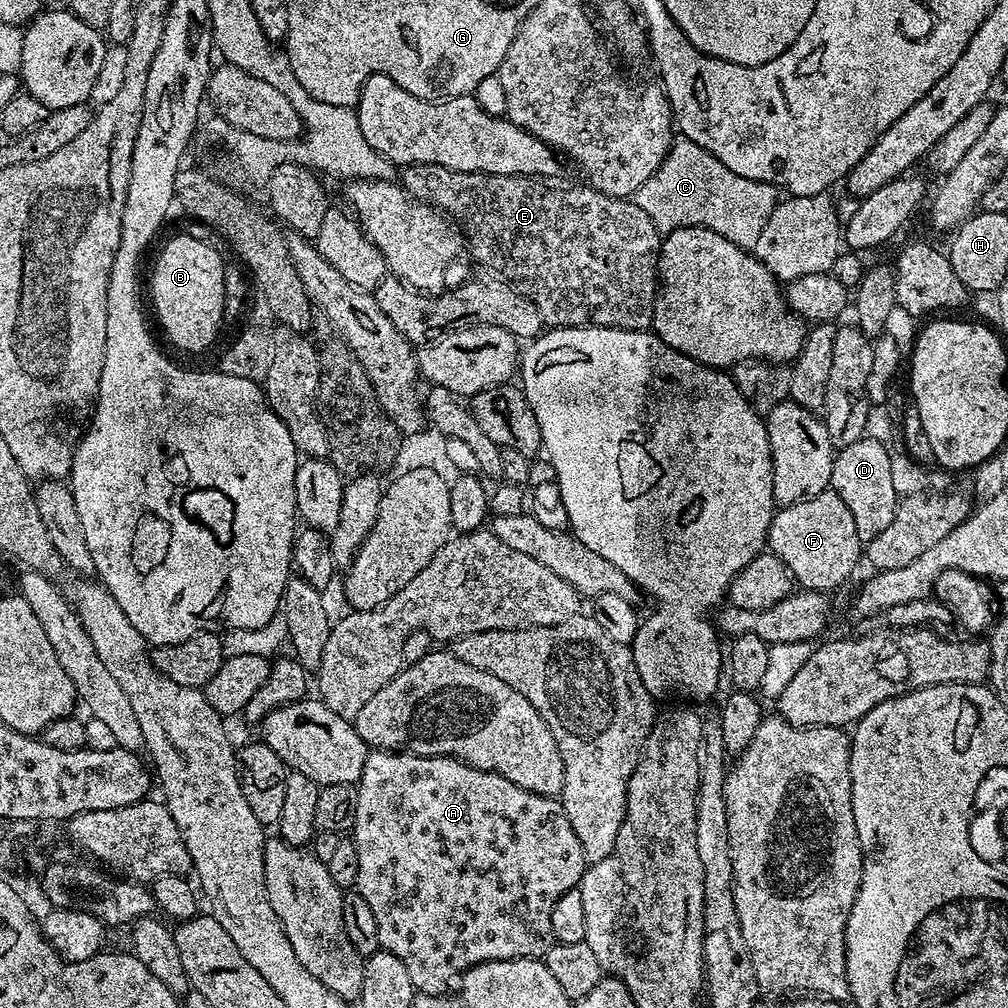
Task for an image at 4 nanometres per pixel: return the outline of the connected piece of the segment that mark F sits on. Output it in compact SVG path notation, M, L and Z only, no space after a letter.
M831 490L806 502L779 509L770 522L766 548L784 563L801 589L825 594L846 583L856 563L862 560L862 541L858 538L854 517L846 502Z

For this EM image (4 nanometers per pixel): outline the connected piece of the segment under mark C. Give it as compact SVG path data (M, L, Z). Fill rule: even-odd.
M683 138L672 141L665 158L652 176L636 191L634 202L654 222L661 233L675 228L709 228L745 250L755 249L766 218L778 203L778 192L771 184L754 182L726 170L714 154Z

